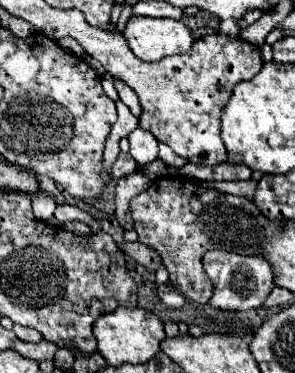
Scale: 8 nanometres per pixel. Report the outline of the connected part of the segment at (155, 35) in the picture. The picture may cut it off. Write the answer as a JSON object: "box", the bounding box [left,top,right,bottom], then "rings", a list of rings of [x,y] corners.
{"box":[122,17,194,61],"rings":[[[132,17],[122,35],[132,53],[142,61],[160,61],[168,55],[186,53],[194,43],[190,27],[176,19]]]}

